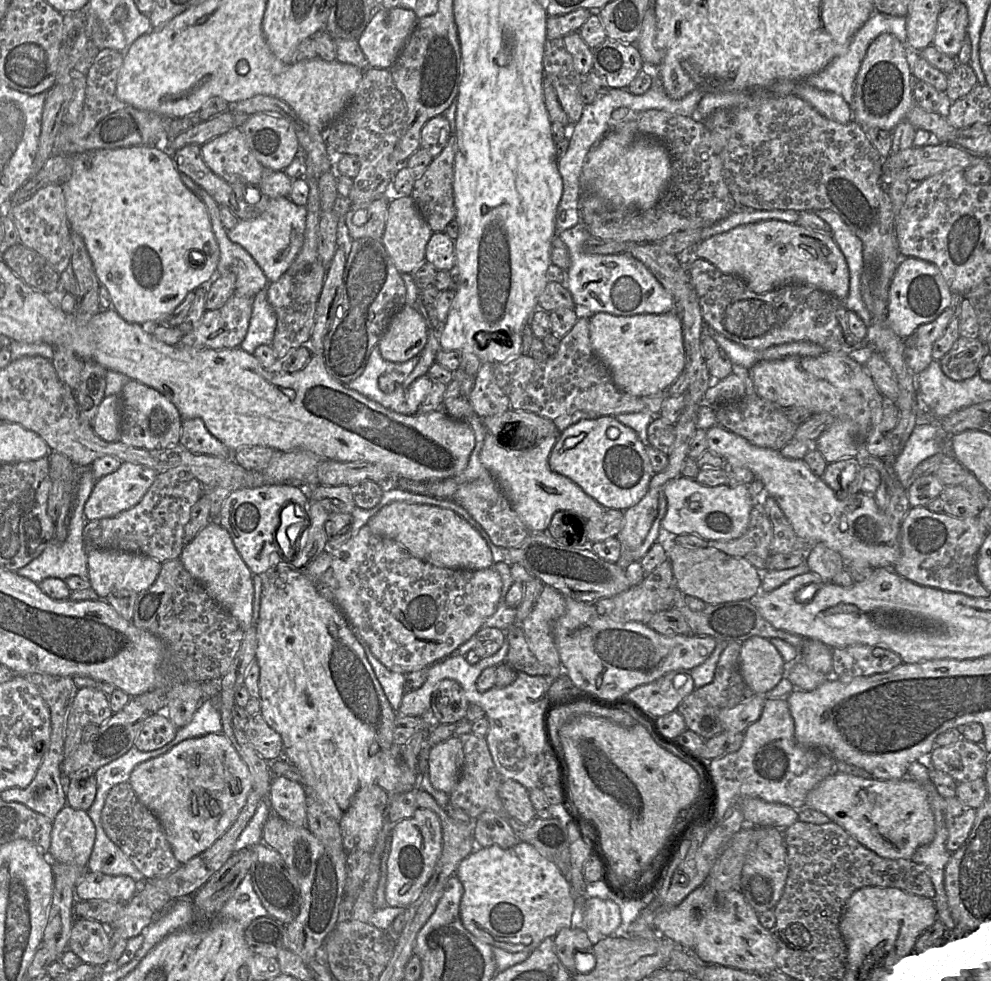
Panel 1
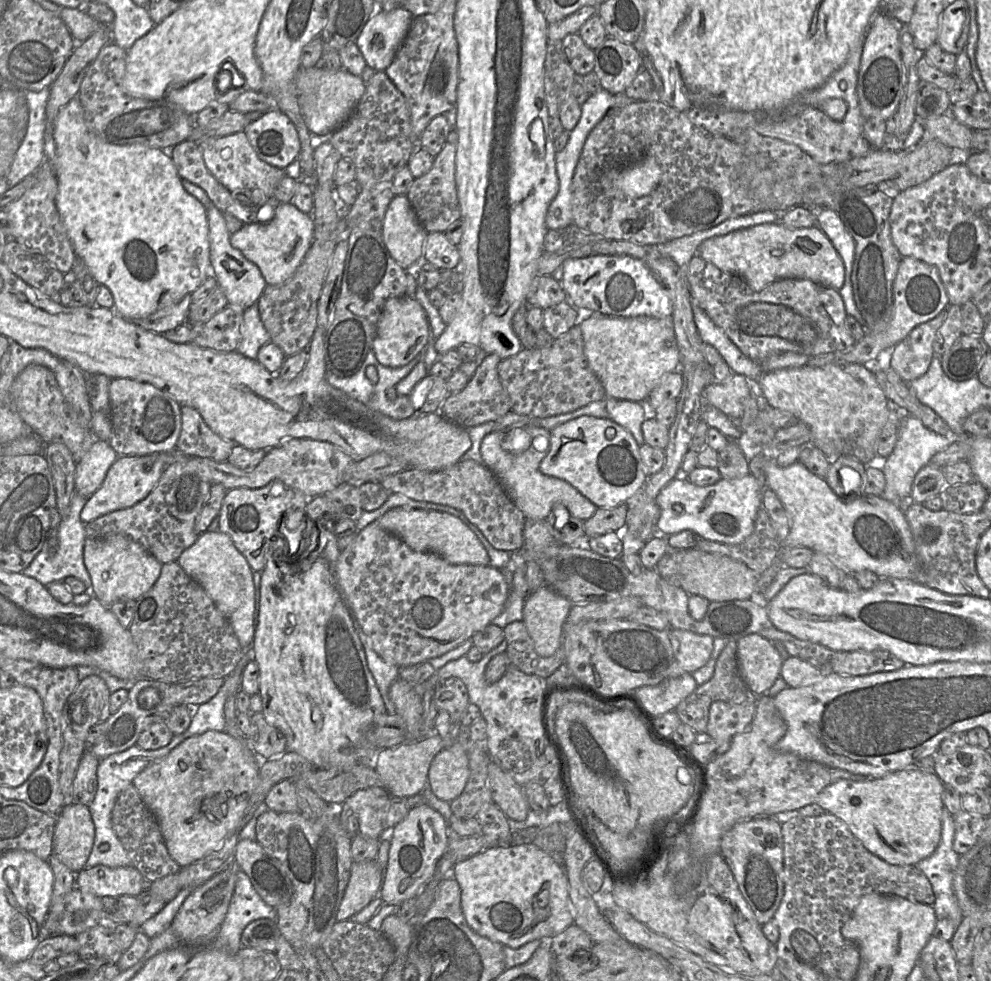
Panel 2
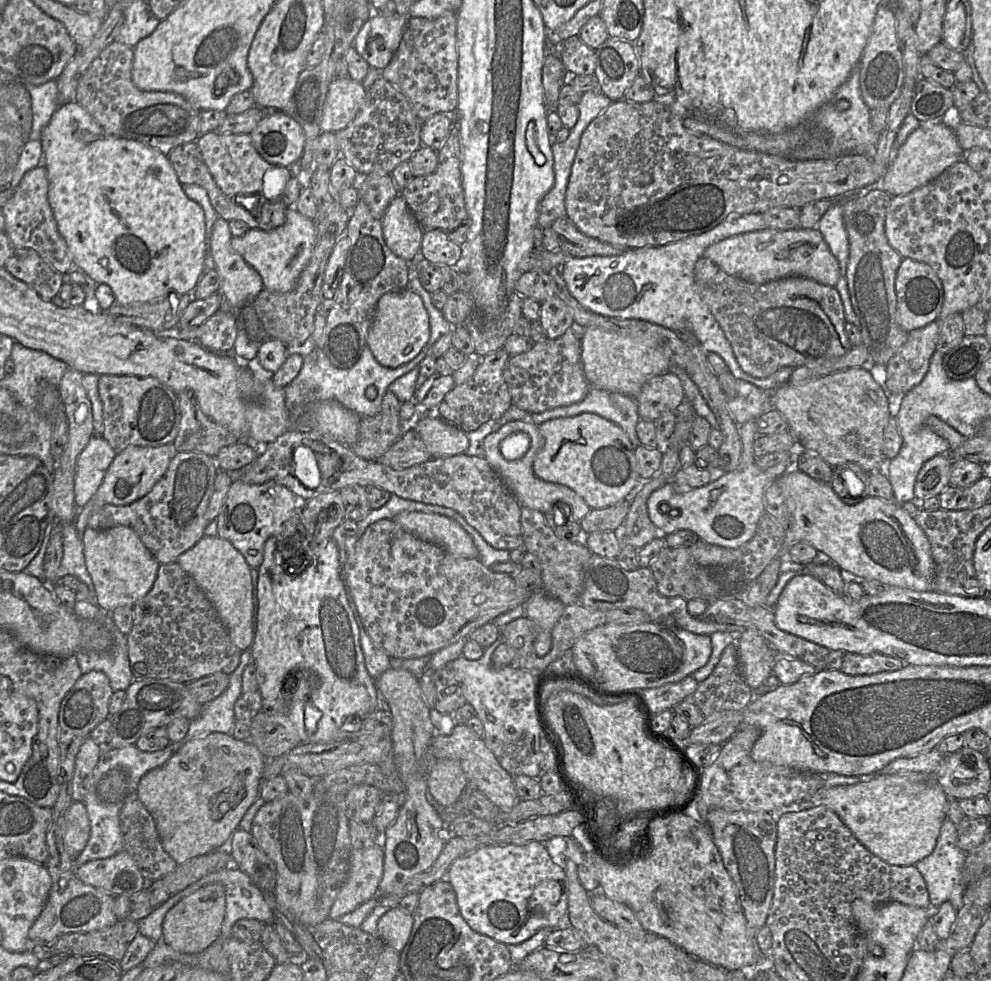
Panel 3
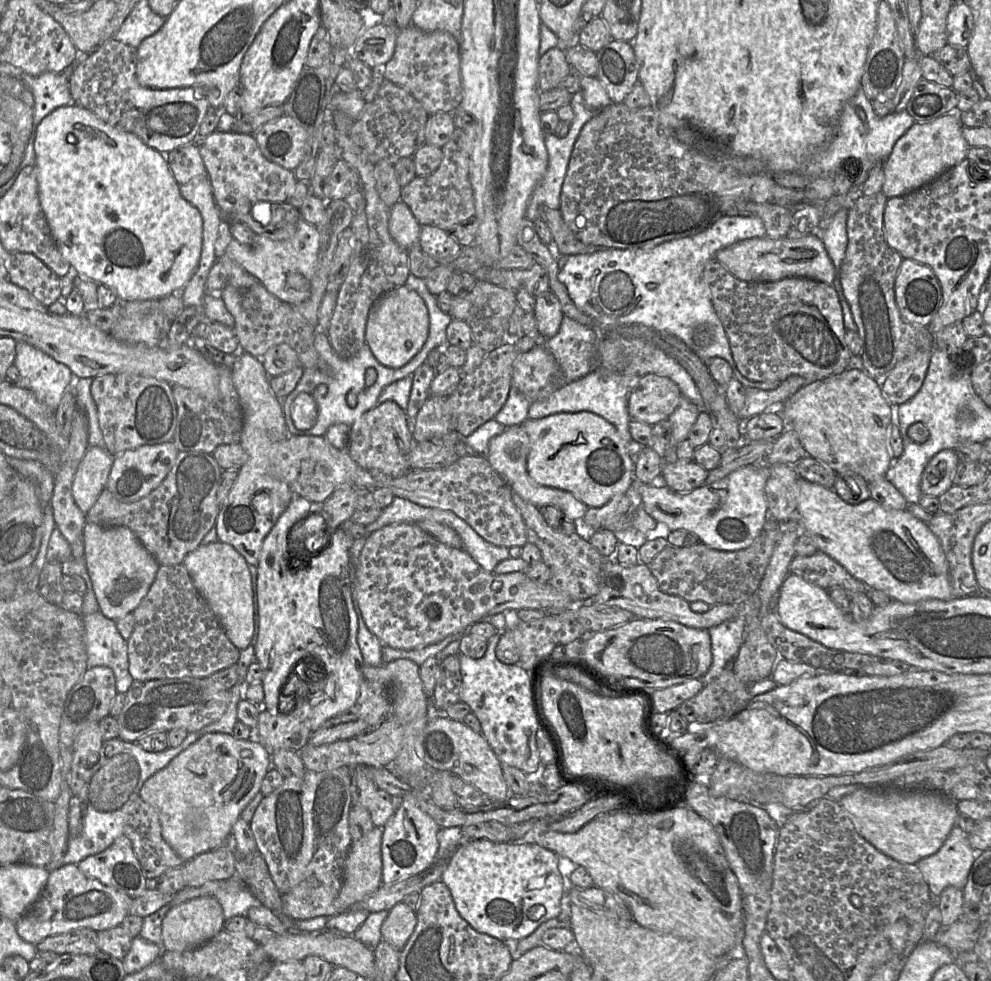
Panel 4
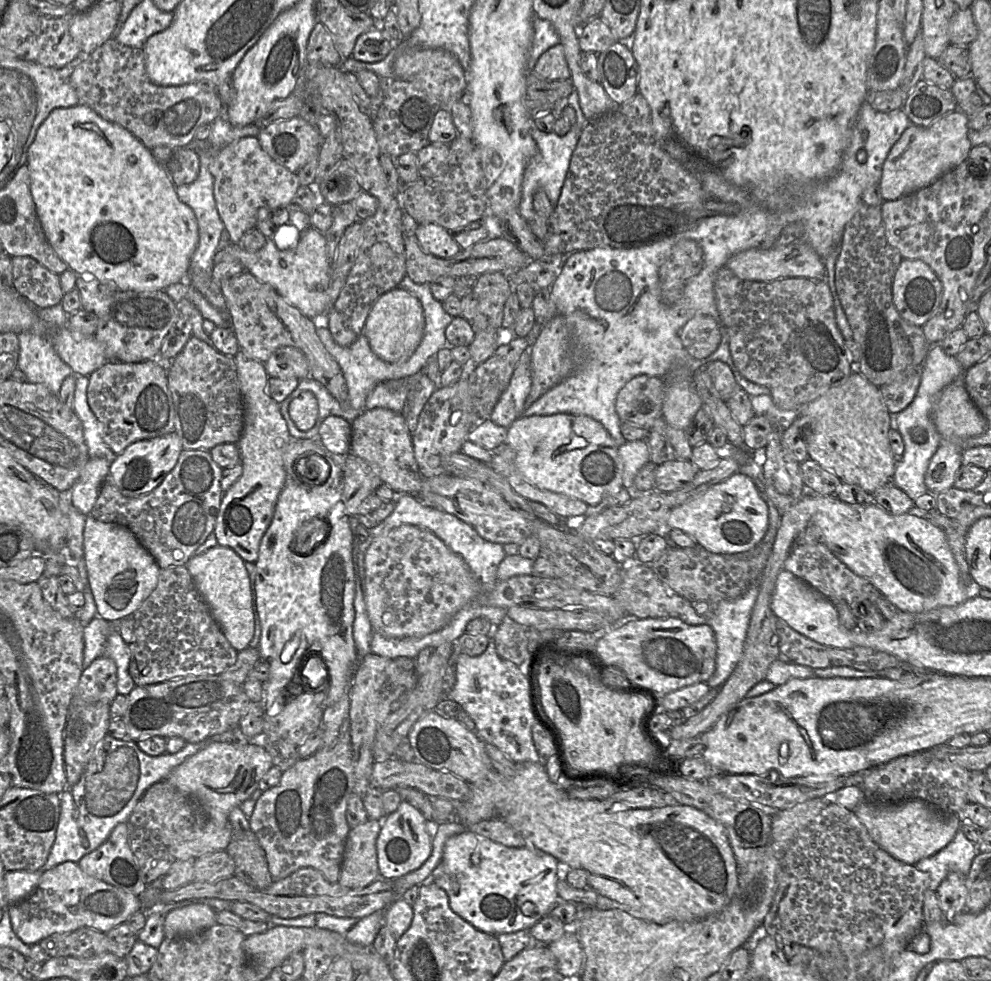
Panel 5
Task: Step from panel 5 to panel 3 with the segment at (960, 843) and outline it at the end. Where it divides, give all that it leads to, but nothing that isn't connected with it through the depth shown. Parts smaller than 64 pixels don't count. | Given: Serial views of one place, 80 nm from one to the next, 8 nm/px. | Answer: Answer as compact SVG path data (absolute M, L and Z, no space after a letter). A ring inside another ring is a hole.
M946 818L933 852L915 864L927 884L932 910L938 909L946 901L949 901L957 911L963 906L963 895L966 889L964 865L967 853L958 847L957 840L957 825Z

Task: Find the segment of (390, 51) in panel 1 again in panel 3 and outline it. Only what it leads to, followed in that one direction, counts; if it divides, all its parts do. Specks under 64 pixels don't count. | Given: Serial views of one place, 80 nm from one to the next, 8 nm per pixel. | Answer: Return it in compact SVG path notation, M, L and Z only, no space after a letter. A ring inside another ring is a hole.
M381 13L370 17L354 39L358 54L378 70L383 70L393 59L410 16L395 13L386 17Z

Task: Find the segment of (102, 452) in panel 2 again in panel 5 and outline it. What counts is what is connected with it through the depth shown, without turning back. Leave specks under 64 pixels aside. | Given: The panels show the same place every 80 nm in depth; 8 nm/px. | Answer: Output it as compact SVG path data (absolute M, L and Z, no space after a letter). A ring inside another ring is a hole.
M89 458L80 477L71 489L73 505L84 515L89 515L96 503L99 491L109 479L111 462L104 458Z

